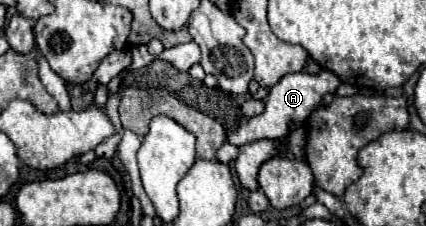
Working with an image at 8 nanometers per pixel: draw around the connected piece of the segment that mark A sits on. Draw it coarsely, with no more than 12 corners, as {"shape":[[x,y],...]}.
{"shape":[[331,71],[291,73],[271,87],[265,111],[227,141],[281,139],[341,84]]}

